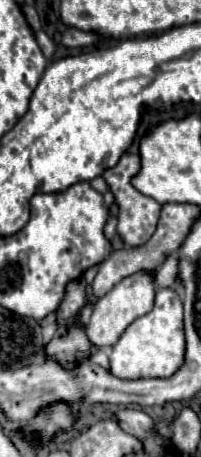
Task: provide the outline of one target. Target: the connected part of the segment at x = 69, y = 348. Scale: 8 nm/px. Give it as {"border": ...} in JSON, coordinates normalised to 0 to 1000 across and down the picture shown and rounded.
{"border":[[[383,685],[343,702],[294,702],[294,698],[274,702],[274,733],[224,751],[214,764],[224,764],[224,777],[274,786],[284,794],[303,794],[303,803],[363,803],[363,794],[433,790],[483,759],[463,759],[463,751],[443,751],[423,716],[393,707],[393,685]]]}

